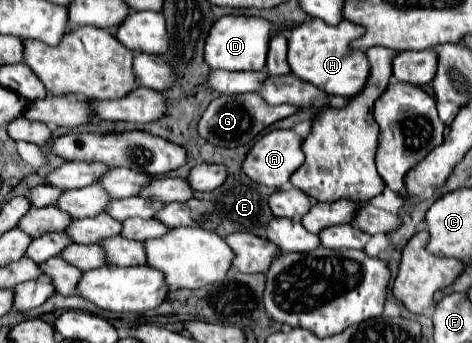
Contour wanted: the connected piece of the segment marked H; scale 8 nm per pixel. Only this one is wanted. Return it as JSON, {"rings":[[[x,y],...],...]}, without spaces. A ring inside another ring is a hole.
{"rings":[[[314,19],[308,25],[296,25],[288,37],[288,63],[292,73],[328,95],[358,95],[370,77],[370,61],[362,49],[352,49],[350,43],[360,39],[364,31],[366,29],[362,25],[354,25],[350,21],[342,21],[336,27],[326,25],[320,19]]]}

